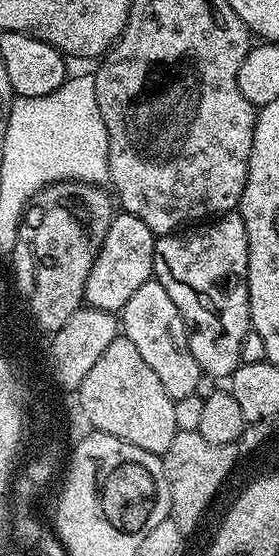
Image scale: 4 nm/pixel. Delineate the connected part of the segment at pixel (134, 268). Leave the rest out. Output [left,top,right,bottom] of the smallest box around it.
[84,211,155,313]

